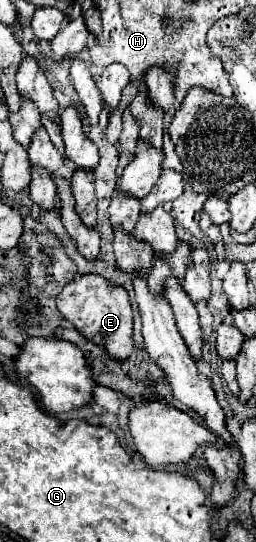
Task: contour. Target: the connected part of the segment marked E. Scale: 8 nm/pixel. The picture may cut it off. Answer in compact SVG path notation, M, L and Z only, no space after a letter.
M80 275L72 279L56 297L56 305L60 313L74 323L74 327L92 343L106 347L108 355L114 359L124 361L132 355L134 343L130 343L132 337L132 307L128 299L128 291L120 285L114 285L102 275Z

